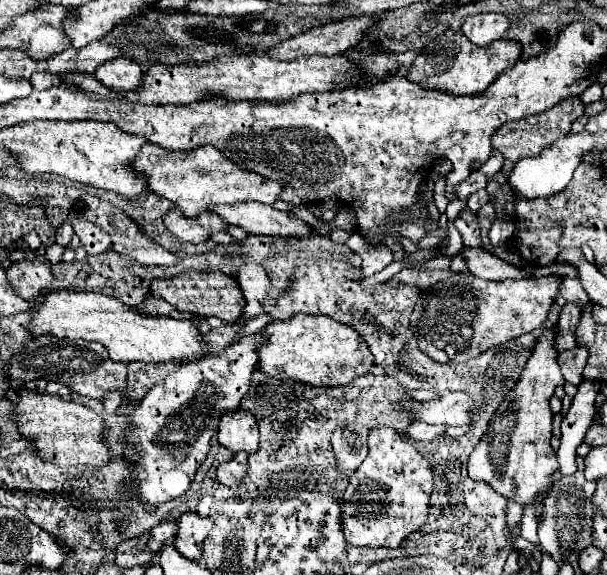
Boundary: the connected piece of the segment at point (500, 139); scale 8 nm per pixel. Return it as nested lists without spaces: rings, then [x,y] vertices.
[[[572,97],[572,99],[564,99],[564,103],[558,103],[556,107],[552,107],[550,111],[544,111],[540,115],[504,123],[504,127],[500,127],[500,131],[496,131],[492,135],[492,147],[504,153],[504,169],[502,171],[510,171],[514,167],[516,159],[534,157],[540,153],[540,149],[548,147],[558,137],[567,135],[570,132],[570,123],[574,123],[578,117],[582,117],[582,111],[584,111],[584,103],[578,97]]]

